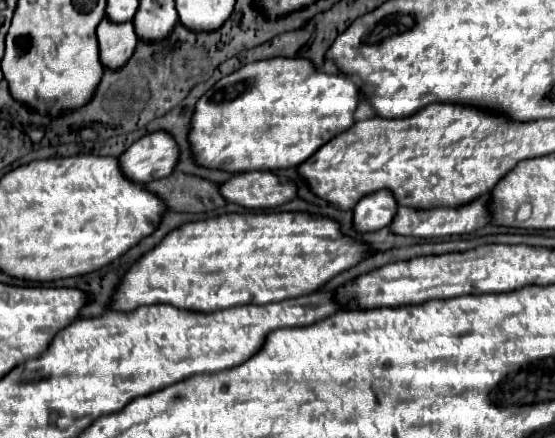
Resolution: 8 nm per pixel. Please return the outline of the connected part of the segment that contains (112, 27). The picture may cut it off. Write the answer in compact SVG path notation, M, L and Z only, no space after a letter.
M107 17L97 27L97 39L99 39L99 55L101 63L115 69L125 65L125 61L135 51L137 35L133 29L133 23L113 23Z

